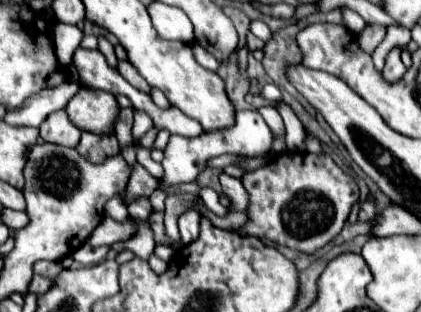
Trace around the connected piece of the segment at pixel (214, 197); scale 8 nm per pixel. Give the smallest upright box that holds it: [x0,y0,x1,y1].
[200,188,230,216]

